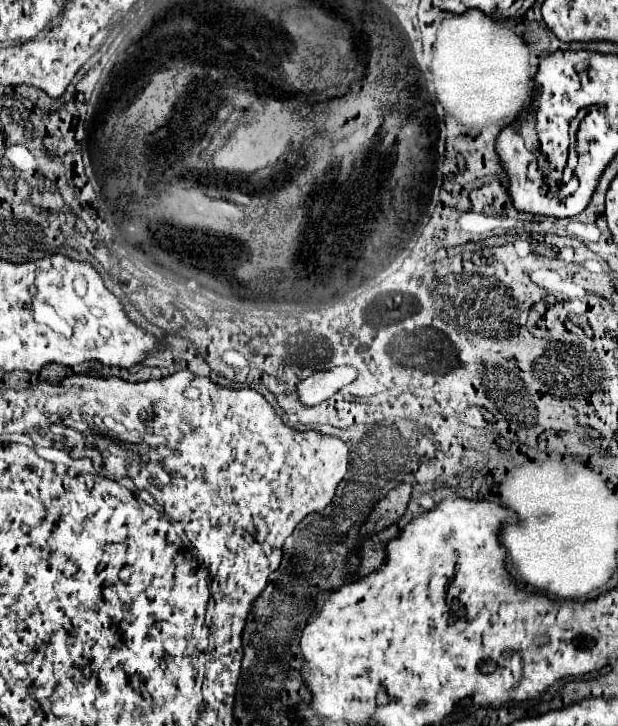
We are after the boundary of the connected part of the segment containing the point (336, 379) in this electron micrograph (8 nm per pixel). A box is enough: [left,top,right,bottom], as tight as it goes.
[297,365,357,405]

